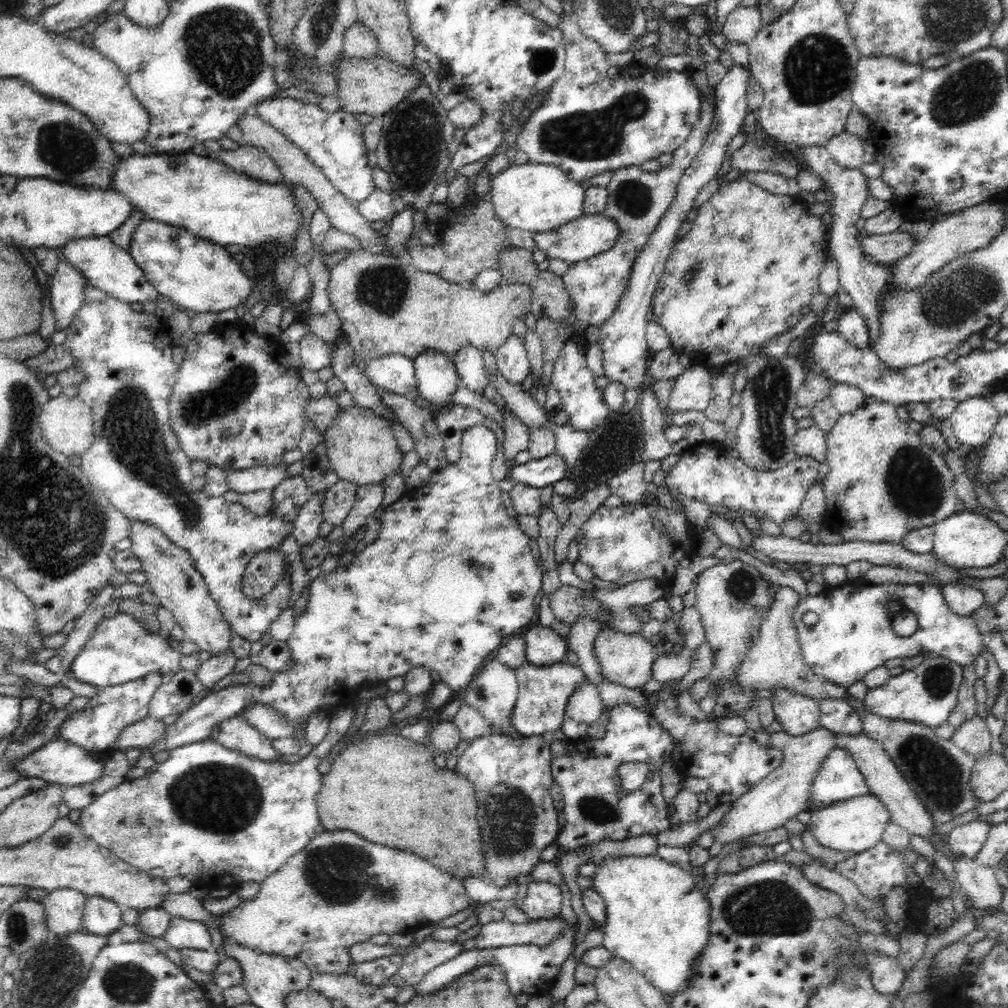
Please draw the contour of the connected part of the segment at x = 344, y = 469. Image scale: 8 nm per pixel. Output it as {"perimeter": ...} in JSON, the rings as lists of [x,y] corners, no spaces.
{"perimeter":[[[358,405],[338,411],[329,428],[323,431],[323,443],[326,447],[326,457],[338,478],[358,486],[384,481],[386,476],[400,470],[404,459],[392,433],[391,423],[381,416],[376,416],[372,410]]]}

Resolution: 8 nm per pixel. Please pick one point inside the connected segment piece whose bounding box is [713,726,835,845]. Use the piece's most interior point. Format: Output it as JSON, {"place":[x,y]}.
{"place":[785,792]}

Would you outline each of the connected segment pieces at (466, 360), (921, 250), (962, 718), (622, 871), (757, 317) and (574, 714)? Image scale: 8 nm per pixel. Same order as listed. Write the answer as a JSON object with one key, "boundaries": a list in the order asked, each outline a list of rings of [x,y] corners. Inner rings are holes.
{"boundaries":[[[[466,343],[462,345],[453,358],[458,375],[459,386],[482,393],[489,384],[488,371],[484,367],[481,350]]],[[[1003,201],[979,203],[977,206],[955,213],[946,220],[934,222],[928,234],[915,244],[906,257],[897,262],[896,268],[892,270],[890,286],[917,289],[932,273],[947,265],[954,258],[973,253],[990,244],[1005,225],[1002,203]]],[[[975,664],[970,666],[964,666],[964,676],[962,676],[962,684],[960,686],[960,692],[958,694],[958,704],[954,707],[954,710],[950,712],[949,724],[958,728],[962,726],[966,720],[970,718],[976,718],[978,712],[978,706],[976,705],[974,684],[977,680]]],[[[622,855],[606,857],[596,863],[592,888],[602,896],[606,907],[606,922],[603,924],[602,944],[611,956],[629,962],[656,989],[667,998],[678,989],[683,989],[693,981],[693,962],[710,939],[710,903],[696,885],[696,875],[660,859],[658,855]]],[[[744,179],[722,182],[718,191],[698,210],[698,216],[692,222],[690,232],[678,240],[672,248],[651,303],[654,307],[654,321],[670,335],[670,341],[672,341],[670,346],[680,354],[688,354],[694,365],[702,365],[707,368],[724,367],[728,363],[740,362],[746,356],[754,356],[768,340],[772,340],[778,334],[782,334],[798,324],[808,309],[812,296],[819,291],[819,274],[829,258],[827,234],[820,218],[810,214],[808,204],[799,196],[771,194]]],[[[588,679],[580,684],[578,690],[570,696],[566,705],[566,716],[578,723],[589,726],[600,722],[604,713],[600,690]]]]}

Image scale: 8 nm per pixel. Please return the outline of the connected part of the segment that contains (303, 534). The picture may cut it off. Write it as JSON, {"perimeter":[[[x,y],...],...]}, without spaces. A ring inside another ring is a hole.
{"perimeter":[[[316,493],[306,500],[304,506],[300,508],[296,520],[292,522],[294,528],[291,535],[301,547],[306,546],[318,538],[322,521],[324,521],[324,517],[321,507],[321,494]]]}

